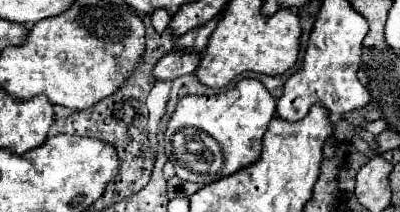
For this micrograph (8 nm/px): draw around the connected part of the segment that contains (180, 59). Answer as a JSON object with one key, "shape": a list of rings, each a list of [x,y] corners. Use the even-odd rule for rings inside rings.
{"shape":[[[171,51],[163,55],[153,67],[153,79],[155,81],[175,81],[181,75],[193,73],[197,69],[197,63],[199,63],[199,57],[195,53]]]}

